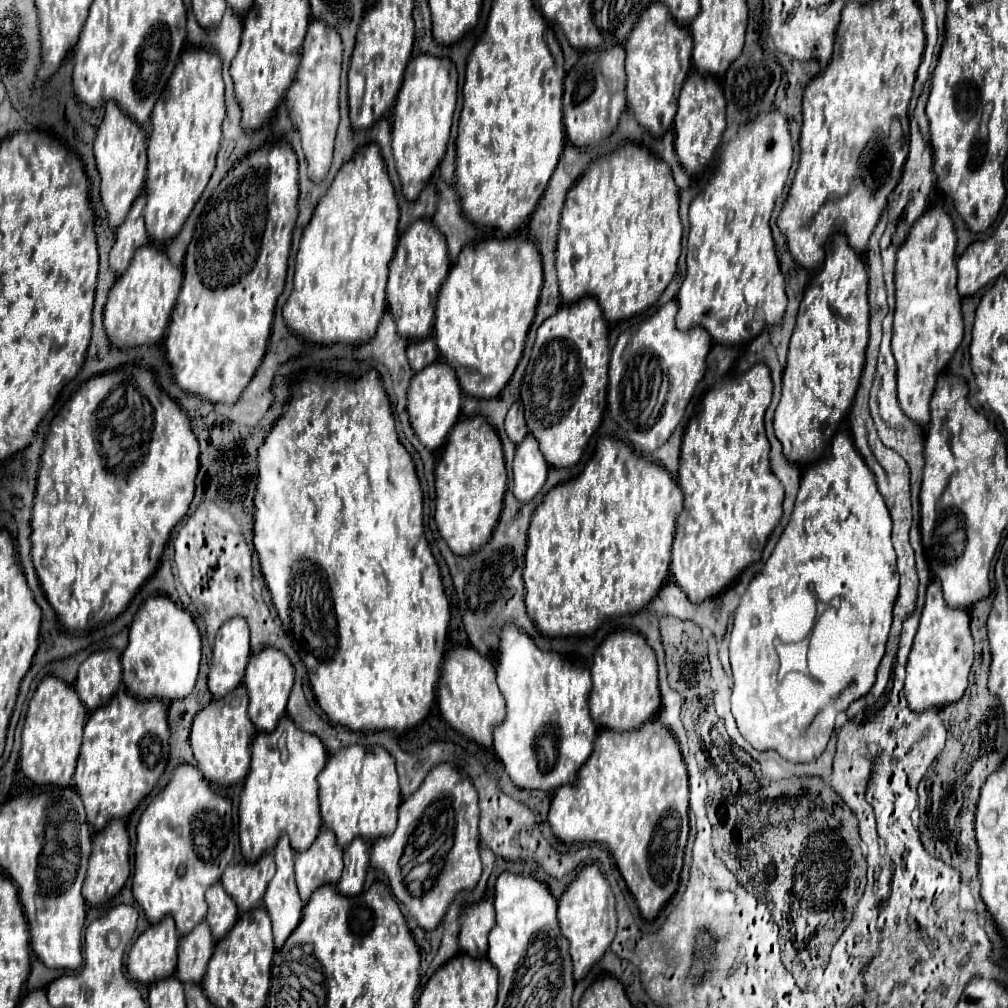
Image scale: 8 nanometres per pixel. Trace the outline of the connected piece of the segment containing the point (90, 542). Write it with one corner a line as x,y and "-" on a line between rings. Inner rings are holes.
132,363
114,371
106,371
102,375
94,375
80,385
80,389
64,403
58,415
50,423
50,431
46,435
44,451
40,457
40,473
36,485
36,499
34,499
34,513
32,513
32,561
42,583
44,595
48,603
54,607
60,623
68,631
88,631
98,623
108,623
116,619
130,603
138,587
156,571
164,545
170,539
170,531
174,525
186,515
188,505
194,497
194,479
198,473
198,439
190,429
188,415
180,409
180,405
164,393
156,385
156,377
150,369
140,363

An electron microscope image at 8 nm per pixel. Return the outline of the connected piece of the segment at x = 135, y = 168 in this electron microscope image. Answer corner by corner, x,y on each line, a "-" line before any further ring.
110,101
104,105
104,119
96,131
94,139
94,157
98,165
98,173
102,177
100,193
102,193
102,203
108,213
108,223
112,229
122,223
126,217
126,211
130,211
130,203
136,199
136,195
144,187
144,177
146,177
146,135
142,127
130,119
118,103

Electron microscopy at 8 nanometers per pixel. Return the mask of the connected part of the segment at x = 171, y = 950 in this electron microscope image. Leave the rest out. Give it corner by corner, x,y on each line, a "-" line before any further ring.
170,915
160,923
150,925
132,945
126,967
128,973
142,983
152,983
154,979
164,979
174,975
176,967
176,949
178,949
178,931

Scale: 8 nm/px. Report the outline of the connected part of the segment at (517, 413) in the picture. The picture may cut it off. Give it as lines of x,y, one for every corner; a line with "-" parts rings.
514,401
512,407
508,409
508,415
506,415
506,433
508,437
518,445
520,439
528,433
526,429
526,421
524,421
524,411
522,411
522,403
520,401

